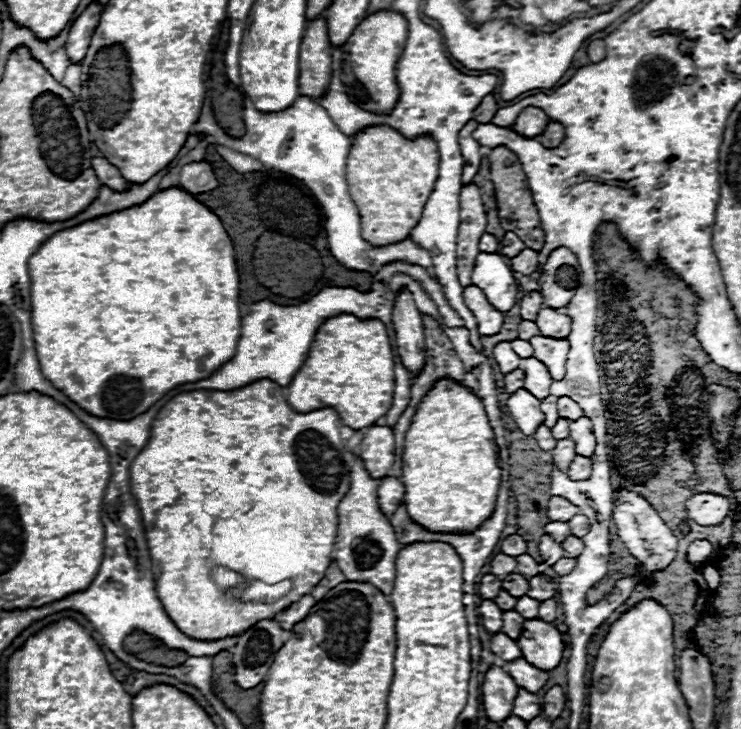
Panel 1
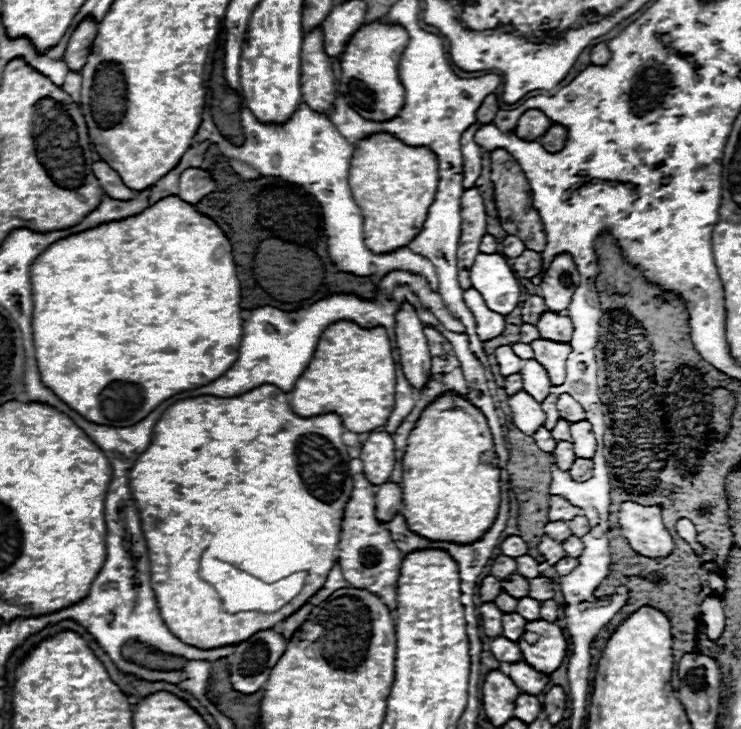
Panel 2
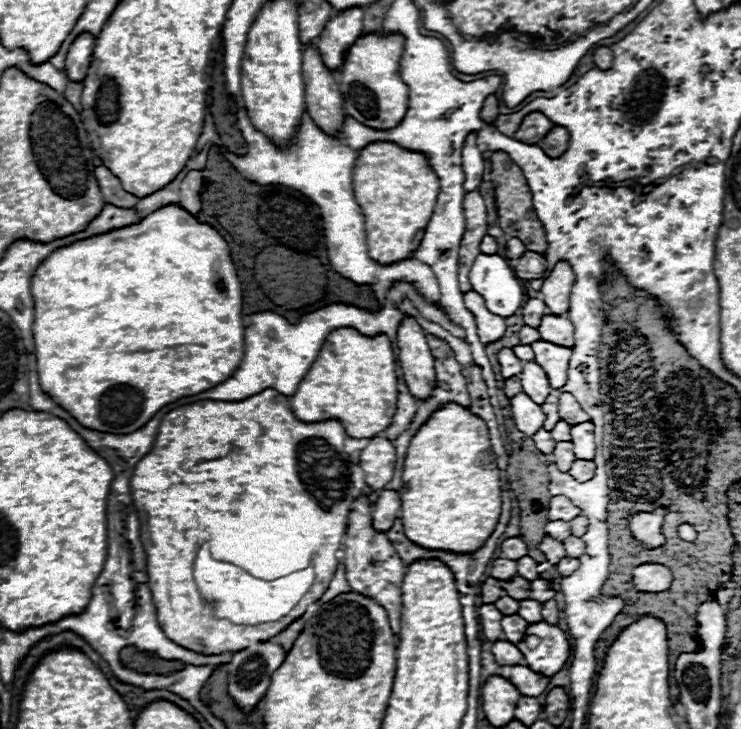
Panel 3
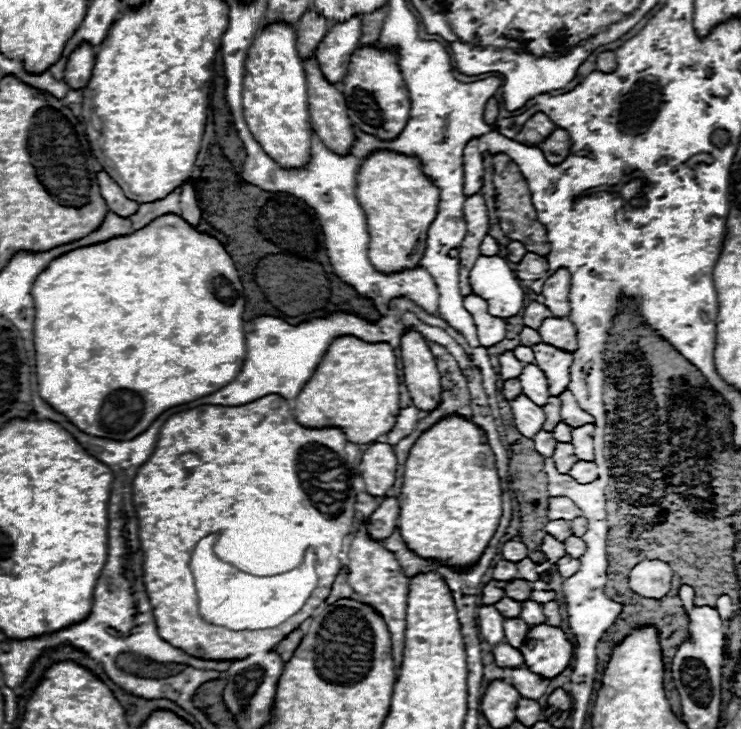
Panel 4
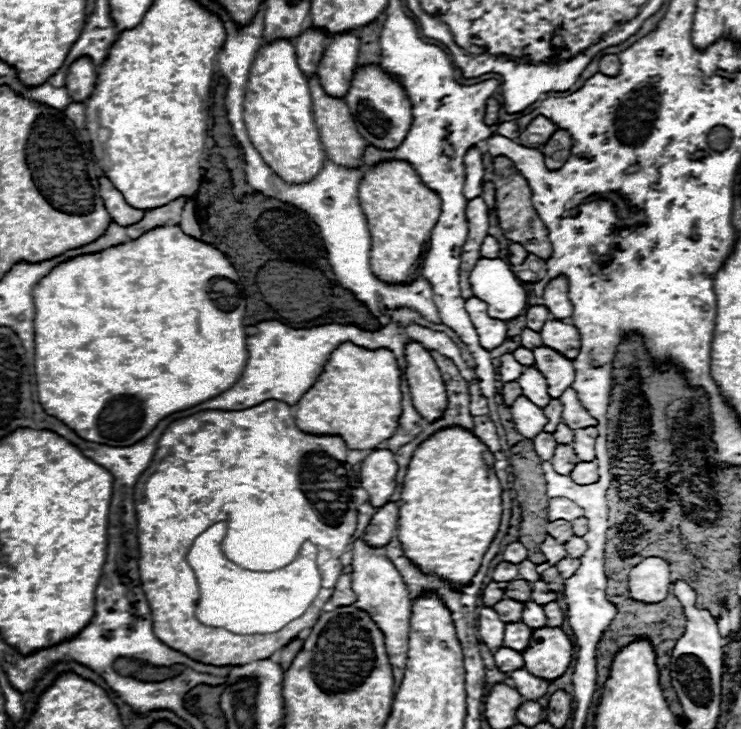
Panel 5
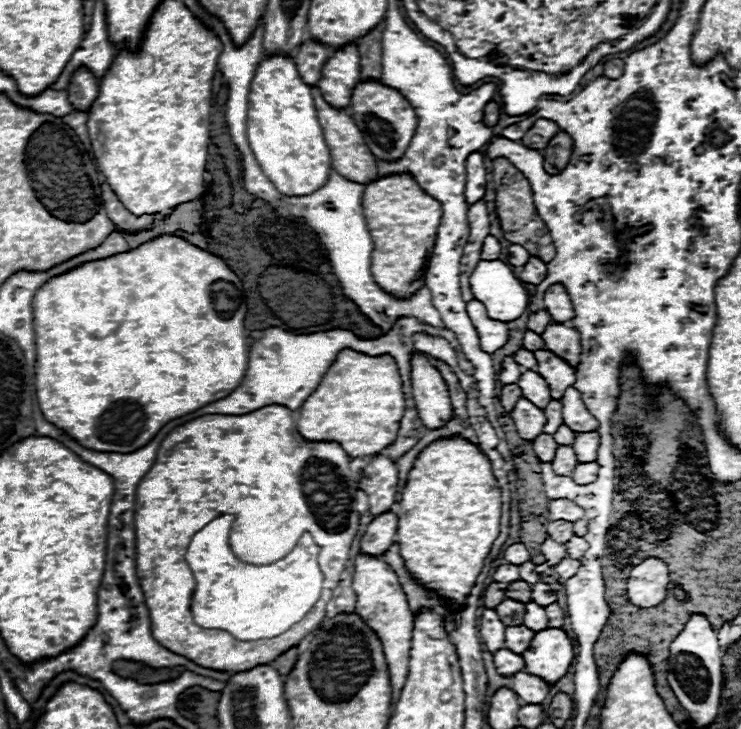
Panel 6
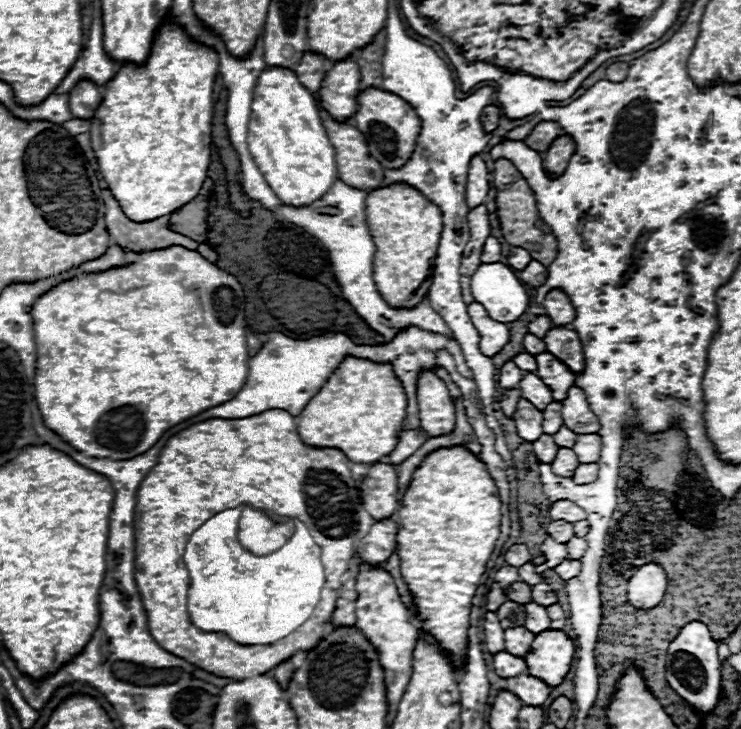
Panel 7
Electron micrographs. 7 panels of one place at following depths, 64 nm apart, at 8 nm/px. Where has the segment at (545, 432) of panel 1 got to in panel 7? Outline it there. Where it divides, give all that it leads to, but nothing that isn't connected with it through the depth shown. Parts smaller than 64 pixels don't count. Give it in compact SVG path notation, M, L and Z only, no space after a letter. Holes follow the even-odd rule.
M542 434L536 442L532 442L532 446L534 446L536 458L538 458L540 462L544 462L544 464L550 464L550 462L556 458L558 448L560 448L560 446L554 442L554 438L548 436L548 434Z

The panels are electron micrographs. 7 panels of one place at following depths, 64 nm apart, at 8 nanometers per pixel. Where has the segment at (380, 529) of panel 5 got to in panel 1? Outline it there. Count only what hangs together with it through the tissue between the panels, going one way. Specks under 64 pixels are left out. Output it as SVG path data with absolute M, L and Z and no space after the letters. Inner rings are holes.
M382 478L378 486L378 502L380 502L380 512L384 516L392 516L396 508L404 500L404 486L398 478Z

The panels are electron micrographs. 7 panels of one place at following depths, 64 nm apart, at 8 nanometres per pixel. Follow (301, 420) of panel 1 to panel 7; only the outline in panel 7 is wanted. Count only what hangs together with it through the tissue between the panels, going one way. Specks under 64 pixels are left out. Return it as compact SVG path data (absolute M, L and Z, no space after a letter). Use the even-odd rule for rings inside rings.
M266 410L264 414L256 414L252 418L240 418L240 420L222 420L212 418L198 422L176 436L172 436L164 450L160 452L158 464L150 470L150 474L144 478L144 482L138 488L138 502L136 502L136 558L134 558L134 580L140 592L142 606L146 610L148 618L148 630L152 632L152 638L174 656L210 672L220 678L232 678L232 680L248 680L252 676L260 676L276 668L278 664L292 658L296 652L308 652L322 640L322 624L330 620L330 612L316 610L300 630L294 630L292 636L282 638L280 642L274 642L272 646L244 646L236 644L224 634L214 632L202 632L198 630L188 616L186 608L186 596L188 596L188 570L184 566L182 554L186 548L186 542L190 534L200 528L212 514L218 514L220 510L246 504L250 508L244 508L242 520L240 520L240 542L248 546L248 550L256 554L266 554L276 548L280 548L290 532L290 524L274 526L262 512L256 510L272 510L280 516L298 518L308 526L314 542L322 548L324 558L324 574L326 582L324 588L338 590L342 588L342 574L348 570L348 562L354 552L354 540L358 532L358 502L360 502L360 490L356 488L356 482L350 474L352 462L340 452L340 450L320 450L306 446L296 430L294 416L290 416L286 410Z

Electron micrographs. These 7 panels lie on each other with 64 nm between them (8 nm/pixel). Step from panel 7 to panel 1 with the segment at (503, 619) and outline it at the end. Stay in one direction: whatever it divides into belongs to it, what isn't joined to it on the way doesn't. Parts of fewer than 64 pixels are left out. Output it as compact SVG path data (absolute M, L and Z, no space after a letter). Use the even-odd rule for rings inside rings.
M502 590L502 592L494 598L494 602L500 606L500 610L514 610L514 606L516 606L516 598L510 596L506 590Z

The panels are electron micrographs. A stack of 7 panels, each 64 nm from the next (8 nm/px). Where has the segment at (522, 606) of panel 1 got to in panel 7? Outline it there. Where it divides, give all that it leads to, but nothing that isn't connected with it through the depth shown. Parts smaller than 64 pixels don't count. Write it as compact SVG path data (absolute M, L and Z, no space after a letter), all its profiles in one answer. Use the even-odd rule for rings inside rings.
M528 602L526 604L526 622L524 626L528 630L532 630L532 634L540 634L544 630L550 630L550 618L548 618L548 612L544 606L540 604L534 604L534 602Z

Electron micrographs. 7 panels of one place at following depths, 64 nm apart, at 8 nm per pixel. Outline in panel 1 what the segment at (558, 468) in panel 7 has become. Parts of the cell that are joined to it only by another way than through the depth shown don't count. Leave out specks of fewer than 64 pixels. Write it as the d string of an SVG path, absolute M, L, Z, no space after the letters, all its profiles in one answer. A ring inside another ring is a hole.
M558 440L558 442L556 442L556 448L552 450L554 466L560 468L560 470L568 470L568 466L572 464L574 458L576 458L574 442L572 442L572 440Z

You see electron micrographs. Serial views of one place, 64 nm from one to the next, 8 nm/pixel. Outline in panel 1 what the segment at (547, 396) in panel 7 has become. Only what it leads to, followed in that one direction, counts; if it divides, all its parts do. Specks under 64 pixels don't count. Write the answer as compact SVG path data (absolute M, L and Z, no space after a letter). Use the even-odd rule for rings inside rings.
M532 356L522 362L522 370L524 370L524 388L532 396L544 400L550 394L550 384L552 384L552 378L546 366L538 358Z

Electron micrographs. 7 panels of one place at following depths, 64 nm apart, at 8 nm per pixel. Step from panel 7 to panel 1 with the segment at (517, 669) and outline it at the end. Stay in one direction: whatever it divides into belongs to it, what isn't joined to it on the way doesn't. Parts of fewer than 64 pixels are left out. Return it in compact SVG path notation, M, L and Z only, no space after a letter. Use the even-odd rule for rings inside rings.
M502 632L492 636L490 648L492 648L492 652L494 652L496 656L500 656L500 658L506 660L506 662L512 662L512 660L516 660L516 658L522 658L522 652L520 652L518 644L512 642L512 640L510 640L506 634L502 634Z

